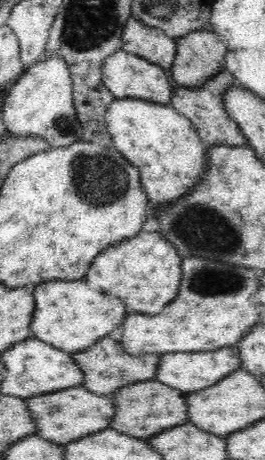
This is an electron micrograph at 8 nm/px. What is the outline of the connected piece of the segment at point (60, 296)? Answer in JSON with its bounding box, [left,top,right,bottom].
[30,281,125,354]

